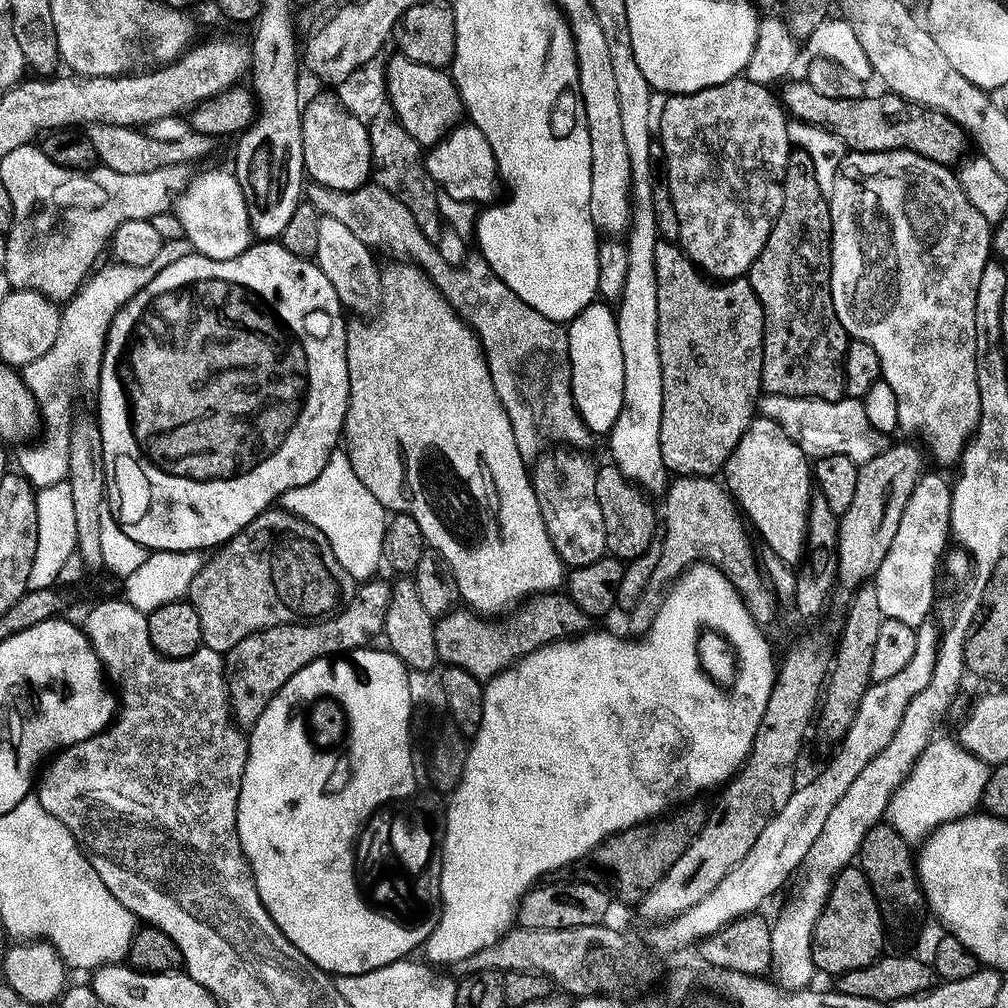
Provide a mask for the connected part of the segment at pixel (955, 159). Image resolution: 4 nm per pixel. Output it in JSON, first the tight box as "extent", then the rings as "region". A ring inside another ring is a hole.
{"extent":[780,81,968,167],"region":[[[807,81],[787,83],[780,97],[793,119],[826,129],[843,141],[849,151],[862,153],[912,152],[939,165],[955,167],[964,157],[968,135],[943,113],[911,104],[891,92],[882,96],[848,99],[824,98]]]}

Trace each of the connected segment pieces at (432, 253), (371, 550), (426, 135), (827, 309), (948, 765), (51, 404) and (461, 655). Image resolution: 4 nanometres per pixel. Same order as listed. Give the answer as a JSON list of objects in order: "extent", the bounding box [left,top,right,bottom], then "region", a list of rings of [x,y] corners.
[{"extent":[306,182,594,462],"region":[[[312,182],[306,188],[306,200],[316,208],[321,217],[337,219],[342,226],[346,226],[351,233],[356,234],[358,242],[365,243],[368,248],[392,247],[397,252],[397,257],[404,258],[409,252],[411,263],[415,264],[432,279],[432,284],[448,300],[452,301],[452,308],[469,328],[475,332],[484,347],[484,356],[488,360],[490,378],[494,378],[494,390],[498,390],[498,398],[510,418],[510,426],[514,426],[514,438],[518,442],[520,457],[525,462],[539,461],[542,453],[549,446],[567,446],[576,450],[576,440],[584,440],[584,450],[591,449],[594,444],[592,431],[584,425],[580,411],[574,402],[572,389],[572,359],[570,358],[570,342],[568,341],[567,327],[555,324],[550,318],[538,314],[526,302],[522,302],[506,287],[497,276],[480,276],[480,284],[472,280],[472,276],[456,276],[460,270],[442,258],[437,245],[428,240],[423,234],[415,216],[398,200],[398,198],[375,182],[369,182],[363,188],[353,192],[335,192],[324,185]]]},{"extent":[282,451,390,582],"region":[[[347,451],[333,452],[326,470],[322,470],[322,474],[314,482],[310,482],[310,486],[302,486],[286,493],[282,497],[282,508],[307,524],[313,524],[326,536],[338,562],[342,562],[342,570],[346,570],[346,574],[353,576],[357,582],[377,579],[379,572],[376,571],[384,564],[384,539],[390,513],[382,506],[382,502],[378,502],[378,498],[374,498],[374,494],[370,494],[370,490],[366,490],[366,486],[362,486],[358,474],[354,474],[354,466],[348,459]]]},{"extent":[387,54,465,150],"region":[[[399,54],[393,56],[387,61],[387,103],[390,112],[407,134],[425,149],[431,150],[465,119],[460,92],[447,71],[415,64]]]},{"extent":[750,151,850,404],"region":[[[793,151],[792,157],[788,160],[788,173],[784,179],[784,205],[780,211],[780,217],[776,219],[776,225],[772,228],[770,238],[762,250],[762,254],[754,262],[750,279],[754,294],[758,294],[758,302],[762,302],[762,310],[764,311],[764,369],[767,372],[788,372],[788,380],[790,380],[788,386],[780,386],[778,390],[774,390],[774,396],[802,398],[802,394],[816,394],[816,400],[825,400],[831,404],[845,399],[844,359],[848,353],[850,337],[834,310],[834,298],[832,297],[832,213],[830,211],[830,200],[818,186],[814,160],[805,152]]]},{"extent":[887,739,993,842],"region":[[[955,739],[939,740],[929,744],[928,749],[921,754],[914,770],[906,778],[904,785],[897,790],[888,807],[887,823],[898,830],[909,842],[923,841],[925,837],[944,824],[952,824],[964,816],[973,815],[983,805],[988,780],[993,774],[993,769],[989,764],[982,762],[975,754],[960,747]]]},{"extent":[18,239,194,489],"region":[[[187,239],[167,241],[160,256],[154,258],[151,266],[141,268],[115,266],[116,268],[104,269],[101,267],[80,289],[79,294],[68,301],[60,317],[58,342],[54,342],[50,354],[38,358],[38,362],[34,362],[22,372],[24,384],[32,391],[32,397],[36,399],[38,405],[38,416],[42,421],[42,436],[44,432],[44,441],[41,444],[36,444],[33,448],[24,448],[20,452],[18,472],[32,484],[34,489],[56,488],[68,480],[71,432],[78,416],[76,395],[79,394],[83,384],[92,390],[99,389],[106,342],[116,315],[163,268],[174,266],[174,262],[182,262],[182,258],[193,255],[193,252],[194,249]]]},{"extent":[436,594,590,682],"region":[[[566,594],[533,596],[519,611],[507,617],[508,624],[489,622],[471,610],[460,611],[449,612],[436,625],[439,663],[449,668],[466,670],[466,674],[474,674],[474,678],[482,682],[500,676],[513,664],[519,664],[543,648],[577,639],[590,628],[589,616],[578,610],[578,606]]]}]

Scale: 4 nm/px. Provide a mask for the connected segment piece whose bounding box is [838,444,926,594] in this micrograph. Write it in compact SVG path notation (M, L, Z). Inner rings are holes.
M896 444L885 449L874 462L860 465L858 491L854 494L854 506L846 510L840 522L840 570L838 584L848 594L875 581L894 538L898 538L898 526L902 526L902 514L910 506L910 498L926 475L925 453L912 444Z

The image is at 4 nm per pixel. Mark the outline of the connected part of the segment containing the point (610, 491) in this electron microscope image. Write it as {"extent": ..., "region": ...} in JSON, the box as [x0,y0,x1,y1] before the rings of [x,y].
{"extent":[596,466,658,562],"region":[[[615,466],[604,469],[601,467],[597,471],[596,489],[598,506],[602,506],[602,522],[606,522],[608,556],[621,562],[642,558],[642,554],[650,550],[650,542],[654,542],[654,534],[658,530],[658,516],[656,520],[656,512],[648,501],[651,499],[631,480],[626,479]]]}

